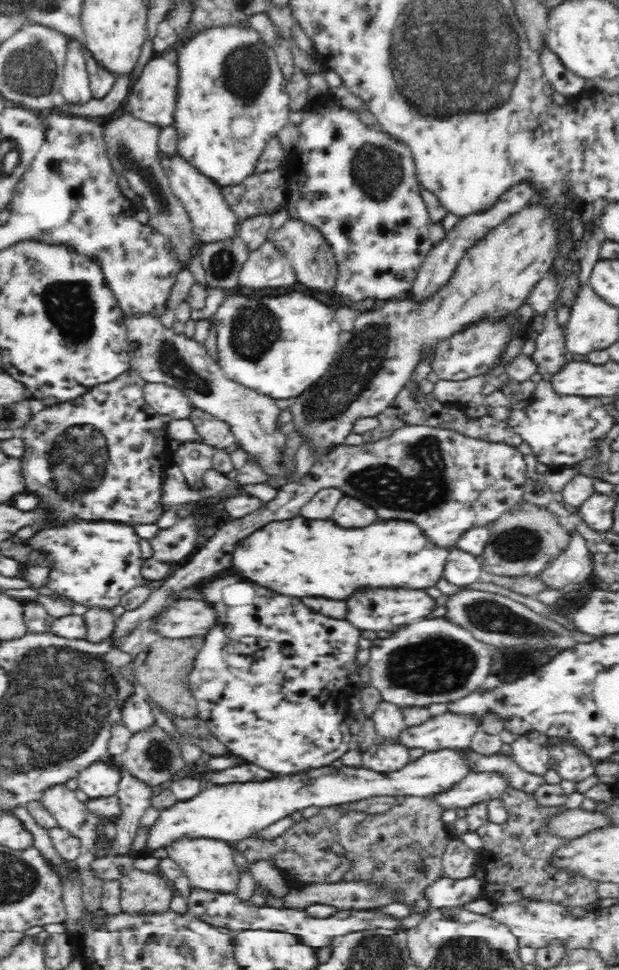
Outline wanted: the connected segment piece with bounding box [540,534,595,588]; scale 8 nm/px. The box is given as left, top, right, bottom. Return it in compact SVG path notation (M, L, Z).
M572 535L568 547L548 564L542 579L550 583L550 586L558 588L568 582L588 580L595 575L595 563L593 555L586 547L586 542L580 535Z

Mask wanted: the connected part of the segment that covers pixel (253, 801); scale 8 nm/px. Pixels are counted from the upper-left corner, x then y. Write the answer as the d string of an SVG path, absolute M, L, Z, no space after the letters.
M445 748L424 753L402 770L390 774L372 772L363 767L342 766L336 770L327 765L309 769L298 776L285 775L284 778L268 782L214 784L203 788L194 798L178 801L160 812L154 824L147 827L143 850L148 855L162 855L172 844L194 839L223 840L229 845L230 841L257 833L277 820L292 815L294 810L303 810L308 806L318 806L323 810L374 795L434 797L450 792L474 771L476 767L472 765L470 753L466 749Z

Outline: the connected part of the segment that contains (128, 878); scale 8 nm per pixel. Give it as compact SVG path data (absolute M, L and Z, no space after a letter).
M134 869L121 878L120 906L124 911L165 911L174 890L156 871Z

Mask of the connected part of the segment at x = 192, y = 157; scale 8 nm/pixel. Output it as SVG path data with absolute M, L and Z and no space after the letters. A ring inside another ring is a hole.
M242 24L204 27L173 50L178 67L178 86L172 126L178 137L179 157L222 188L242 183L253 174L253 166L266 143L290 124L290 93L276 50L258 29Z

